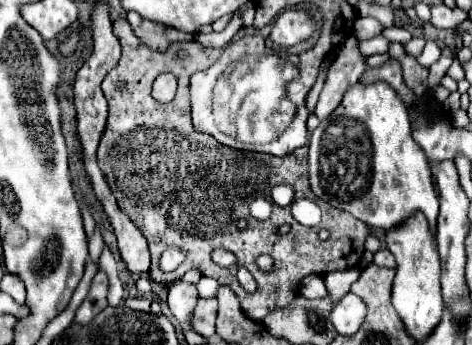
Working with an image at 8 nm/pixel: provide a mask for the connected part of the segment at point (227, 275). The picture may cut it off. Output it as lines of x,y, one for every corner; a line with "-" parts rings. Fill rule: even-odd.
117,20
113,24
113,30
115,34
119,36
121,40
121,46
123,46
123,56
117,64
117,68
113,72
109,72
103,80
103,94
109,102
109,120
107,120
107,130
101,138
101,144
99,144
99,152
97,152
97,158
99,158
99,168
103,170
105,174
105,180
109,182
115,198
117,198
117,204
119,208
139,226
139,230
143,232
143,236
147,238
149,242
149,250
151,250
151,270
149,270
149,276
157,282
157,284
165,284
165,282
171,282
173,278
177,276
183,276
187,270
199,270
203,276
209,276
209,278
215,278
221,286
233,286
233,292
239,296
241,300
241,308
243,312
255,320
255,322
263,322
263,318
277,310
277,308
285,308
289,306
289,302
293,302
293,298
297,296
299,292
299,282
309,276
309,274
327,274
327,272
337,272
337,270
347,270
347,268
353,268
361,262
363,258
363,252
365,252
365,238
371,234
371,228
363,222
359,222
357,218
353,218
351,214
347,212
341,212
333,206
329,206
327,202
323,200
317,200
311,192
307,194
307,146
295,150
293,154
287,154
283,158
275,158
271,154
259,154
259,152
241,152
241,150
233,150
233,148
227,148
227,146
221,146
217,144
217,140
213,136
205,136
205,134
199,134
193,130
193,124
191,124
191,106
189,106
189,78
191,74
199,72
199,70
205,70
213,64
213,50
201,46
199,42
179,42
179,44
173,44
165,54
161,52
155,52
155,50
149,50
147,46
143,46
137,36
133,34
131,26
127,20
-
179,52
185,52
187,56
185,58
179,58
177,54
-
161,72
171,72
177,82
179,82
179,88
177,88
177,96
173,102
169,104
161,104
157,102
153,96
151,96
151,84
155,82
155,78
161,74
-
281,182
287,182
287,184
293,184
295,186
295,194
297,198
313,198
317,200
317,204
321,206
323,210
323,220
317,228
305,228
301,226
289,212
289,208
279,208
275,204
275,210
273,210
273,216
265,222
261,220
255,220
251,214
249,214
249,204
255,200
255,198
271,198
271,188
281,184
-
239,220
247,220
247,228
245,230
239,230
237,228
237,222
-
281,224
289,224
291,226
291,232
281,238
275,234
275,230
281,226
-
317,230
329,230
329,240
321,242
317,240
-
169,246
175,246
175,248
181,248
187,252
189,256
189,266
187,268
181,268
179,274
173,272
173,274
163,274
159,270
159,258
161,258
161,252
-
215,248
223,248
223,250
229,250
235,254
237,258
237,264
233,264
231,268
221,268
217,264
213,264
211,260
211,250
-
259,254
269,254
273,256
275,260
275,270
273,272
261,272
257,266
255,266
255,256
-
243,266
247,268
253,278
257,280
257,292
255,294
247,294
239,282
237,282
237,268

